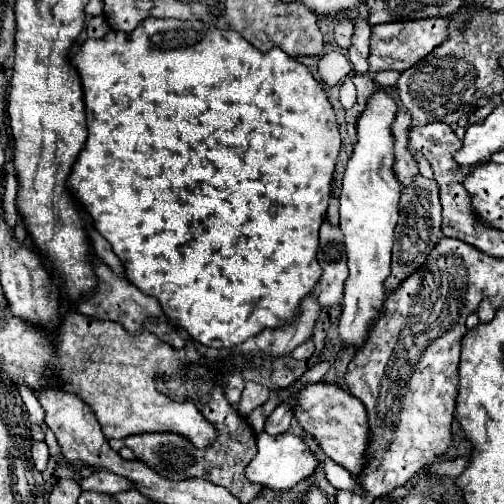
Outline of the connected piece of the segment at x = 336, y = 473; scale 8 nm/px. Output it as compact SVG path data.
M304 432L304 442L308 444L308 448L312 450L312 454L318 458L318 462L322 464L324 468L324 474L326 474L326 480L336 488L336 490L348 490L348 492L360 492L364 494L364 488L360 488L360 484L356 484L354 476L346 472L346 468L340 468L334 460L328 460L328 456L324 456L322 448L316 446L316 442L312 442L312 438Z

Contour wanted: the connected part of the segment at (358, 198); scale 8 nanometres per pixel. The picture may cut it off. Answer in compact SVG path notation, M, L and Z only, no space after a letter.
M378 86L376 92L366 102L366 112L360 116L356 126L356 144L352 150L352 156L344 170L342 180L342 192L340 192L340 230L344 234L346 254L348 254L348 268L350 276L344 282L344 302L342 302L342 316L340 316L340 340L344 346L360 348L364 344L364 336L368 332L368 324L378 316L386 292L384 292L384 278L390 274L390 256L392 256L392 242L394 242L394 228L400 214L400 192L404 190L402 182L396 178L394 172L394 136L392 136L392 124L398 114L398 102L388 88Z

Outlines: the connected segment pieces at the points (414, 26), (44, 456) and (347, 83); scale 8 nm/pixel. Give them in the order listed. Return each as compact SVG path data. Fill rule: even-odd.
M454 16L446 18L428 18L428 20L406 20L406 22L388 22L372 26L372 40L370 40L370 72L380 70L406 70L430 54L442 40L448 40L450 24Z
M34 442L34 446L32 446L32 460L34 460L34 466L36 466L40 472L46 470L48 458L50 458L50 452L48 452L46 442Z
M352 78L344 80L340 84L340 102L344 108L352 108L354 106L354 100L356 100L356 90L354 90L354 82Z

